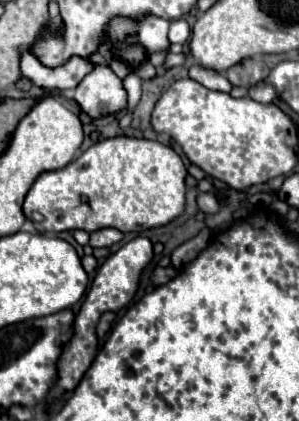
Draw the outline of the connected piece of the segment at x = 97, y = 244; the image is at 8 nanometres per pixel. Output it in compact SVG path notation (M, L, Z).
M103 228L103 230L97 230L91 234L91 246L93 248L101 248L101 246L113 246L117 244L119 240L123 238L123 234L115 228Z

